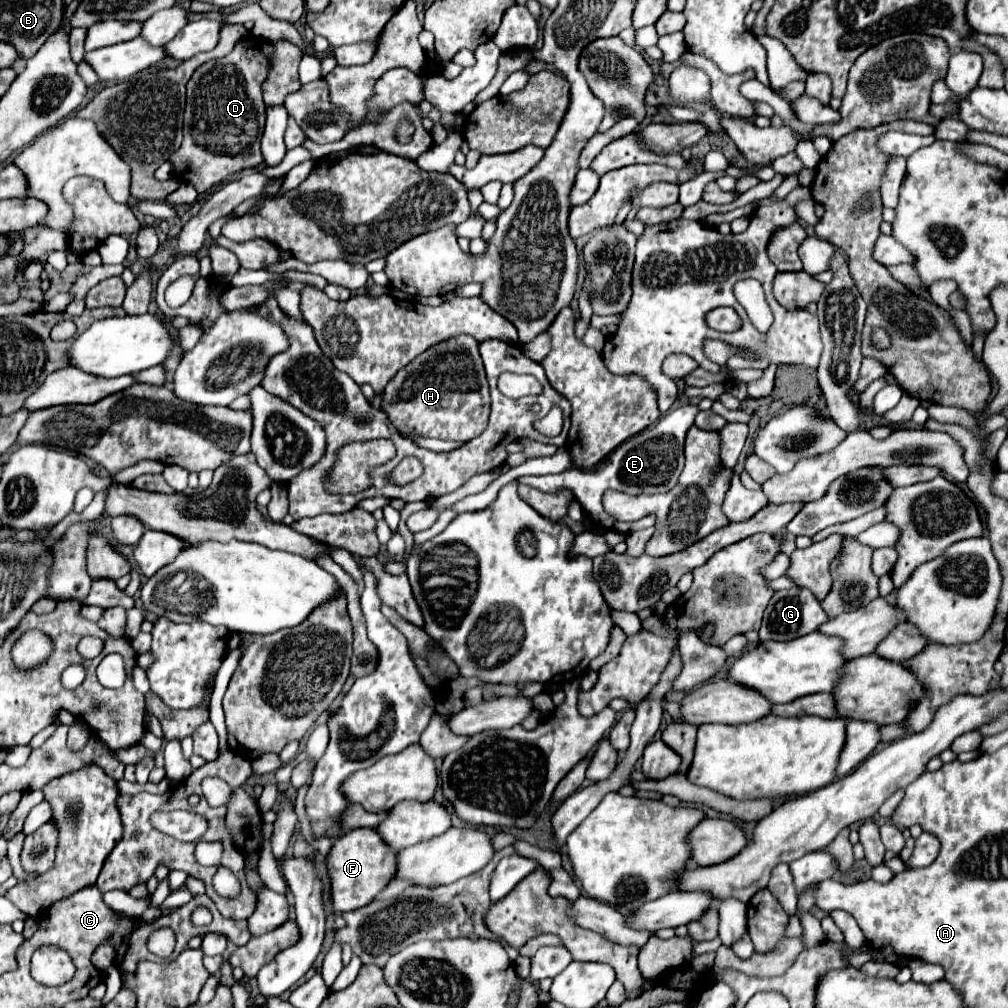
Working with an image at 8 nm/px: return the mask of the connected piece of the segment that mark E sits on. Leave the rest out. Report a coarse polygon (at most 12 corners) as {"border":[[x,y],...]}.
{"border":[[697,406],[667,412],[589,470],[521,476],[571,490],[587,518],[629,534],[655,520],[611,522],[607,488],[667,492],[683,470]]}

